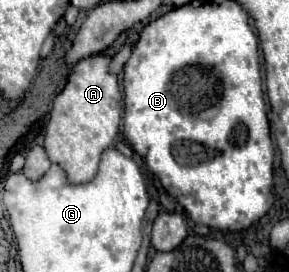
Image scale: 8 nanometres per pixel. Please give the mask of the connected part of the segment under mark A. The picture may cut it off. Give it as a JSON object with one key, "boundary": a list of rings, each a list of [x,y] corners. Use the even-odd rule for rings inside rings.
{"boundary":[[[99,52],[81,58],[71,66],[65,88],[57,94],[51,110],[51,118],[45,132],[45,150],[51,162],[63,166],[69,174],[69,182],[89,182],[97,174],[99,158],[107,150],[117,134],[121,122],[121,90],[117,74],[109,72],[113,56]]]}

